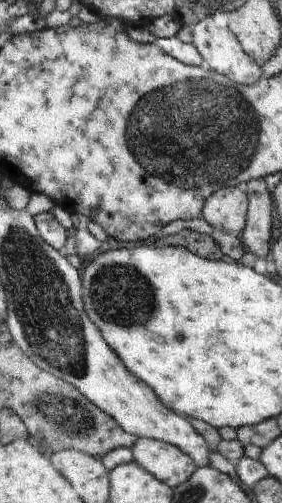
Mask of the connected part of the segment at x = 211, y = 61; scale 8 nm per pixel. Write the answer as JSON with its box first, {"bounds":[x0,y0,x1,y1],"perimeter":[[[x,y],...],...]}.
{"bounds":[191,16,262,85],"perimeter":[[[211,16],[200,18],[199,22],[191,28],[191,36],[193,36],[192,44],[199,51],[207,68],[227,76],[227,78],[239,84],[252,85],[261,80],[262,70],[260,65],[254,61],[254,58],[243,52],[239,41],[235,38],[235,34],[228,28],[221,29],[217,27]]]}

